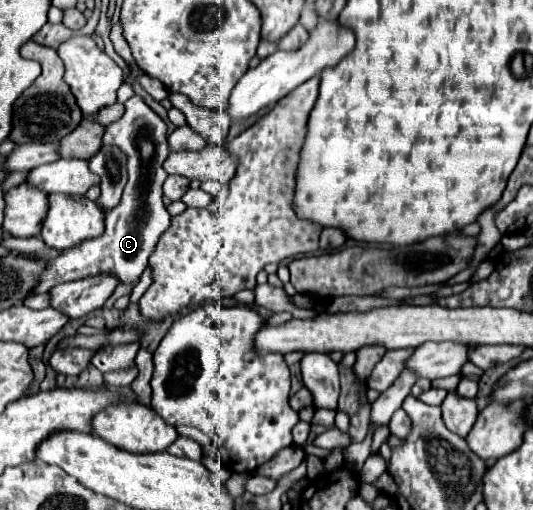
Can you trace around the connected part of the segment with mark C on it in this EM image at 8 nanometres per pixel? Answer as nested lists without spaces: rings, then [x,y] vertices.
[[[135,94],[125,102],[125,114],[117,122],[105,128],[103,144],[117,146],[127,156],[129,182],[123,190],[123,198],[115,210],[105,214],[103,236],[95,240],[85,240],[83,244],[77,244],[75,248],[65,250],[59,258],[51,260],[33,294],[49,292],[51,286],[61,282],[99,276],[99,274],[111,274],[121,284],[137,284],[141,272],[149,262],[151,252],[155,250],[159,236],[171,224],[171,216],[161,202],[161,196],[163,196],[161,184],[167,178],[167,172],[163,170],[163,162],[169,154],[165,122],[145,104],[141,96]]]

